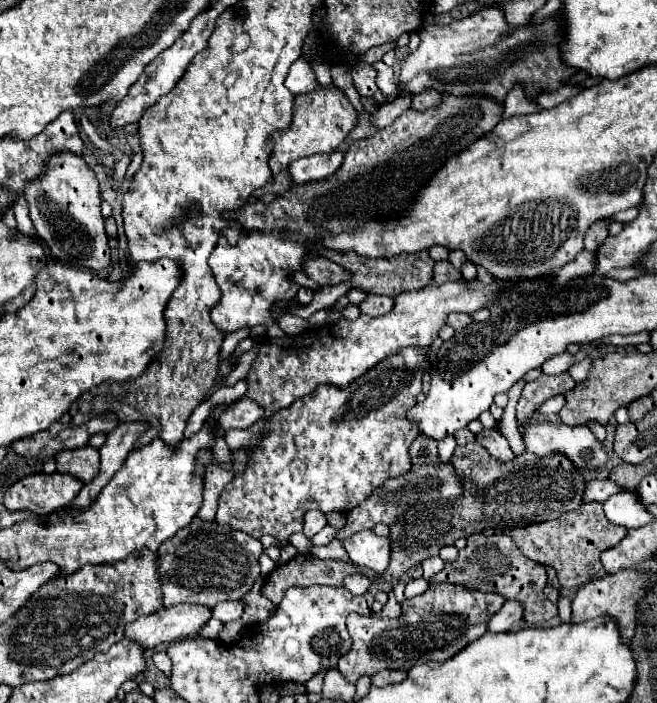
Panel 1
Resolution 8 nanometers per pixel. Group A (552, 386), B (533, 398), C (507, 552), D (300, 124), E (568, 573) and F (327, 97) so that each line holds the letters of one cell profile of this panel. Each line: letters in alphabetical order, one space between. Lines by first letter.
A B
C
D F
E

